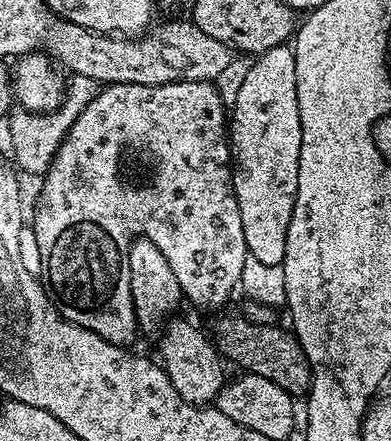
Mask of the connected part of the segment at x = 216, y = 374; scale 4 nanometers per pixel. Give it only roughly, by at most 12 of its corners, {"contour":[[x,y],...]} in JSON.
{"contour":[[166,322],[161,364],[181,399],[210,406],[225,361],[206,332]]}

